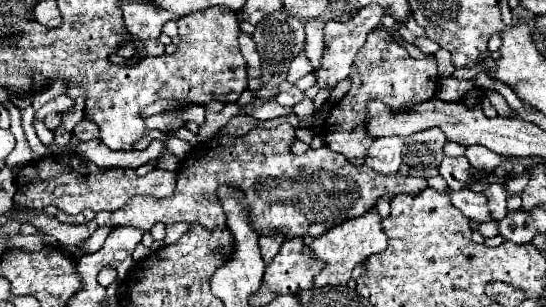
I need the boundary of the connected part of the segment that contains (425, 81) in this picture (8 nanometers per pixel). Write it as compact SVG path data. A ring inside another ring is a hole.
M372 29L366 43L354 57L350 79L352 89L337 103L337 107L335 104L331 107L321 132L325 145L332 151L342 153L352 165L362 167L368 149L374 143L374 137L366 133L364 123L364 112L369 101L378 99L394 110L408 102L430 101L438 87L438 71L434 59L412 59L408 51L394 41L390 31Z

